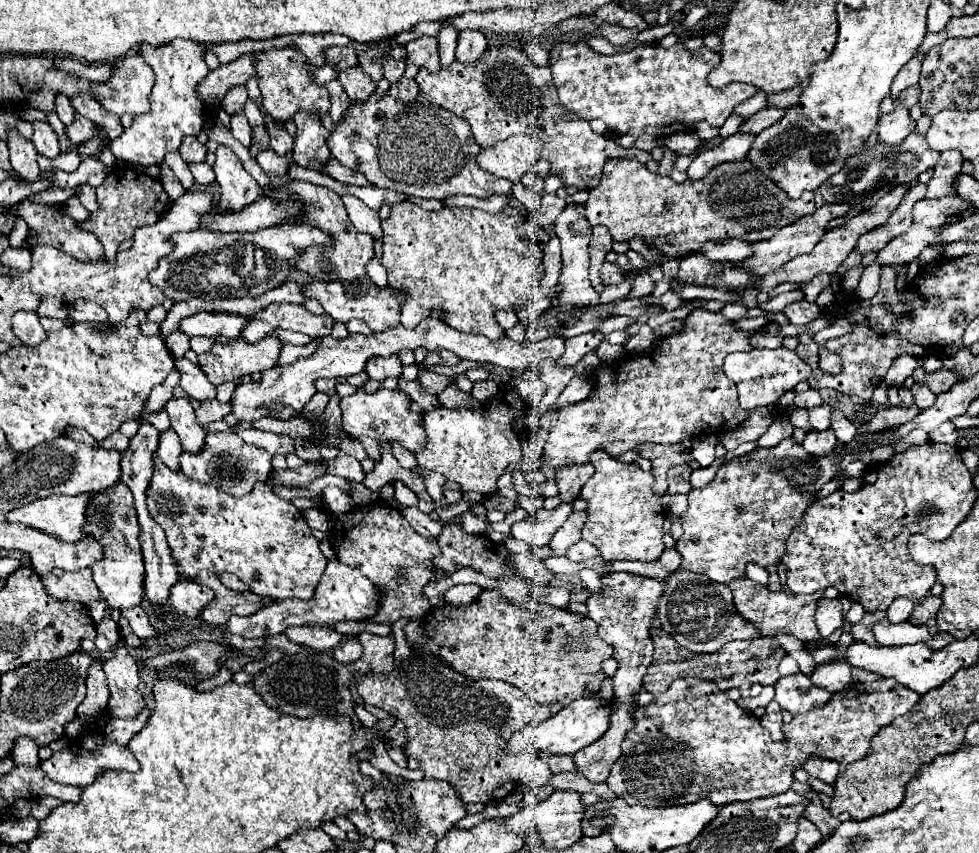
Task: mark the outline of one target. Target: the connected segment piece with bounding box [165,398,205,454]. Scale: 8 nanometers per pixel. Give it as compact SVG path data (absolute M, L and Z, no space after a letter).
M171 398L167 402L171 428L181 438L181 446L187 452L197 454L205 446L205 430L195 422L195 412L189 398Z

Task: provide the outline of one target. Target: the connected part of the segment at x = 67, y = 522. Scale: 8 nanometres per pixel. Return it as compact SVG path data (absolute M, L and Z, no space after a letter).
M93 494L81 496L49 496L35 500L27 506L15 508L7 514L9 522L21 522L43 530L45 534L61 540L81 540L81 524L85 524L85 512Z

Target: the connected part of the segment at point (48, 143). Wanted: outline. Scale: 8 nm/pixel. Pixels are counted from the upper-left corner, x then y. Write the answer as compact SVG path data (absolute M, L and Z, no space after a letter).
M33 122L33 128L35 128L35 134L31 142L37 148L37 152L47 158L57 158L61 150L59 150L59 142L53 128L47 122Z

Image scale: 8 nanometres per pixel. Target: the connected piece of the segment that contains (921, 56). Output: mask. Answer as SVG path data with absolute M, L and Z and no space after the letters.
M917 52L917 54L913 56L913 60L909 60L909 64L905 64L905 68L901 68L901 72L895 76L893 86L891 86L893 98L897 98L897 96L901 94L901 90L909 88L911 84L917 84L923 60L925 60L925 52Z

